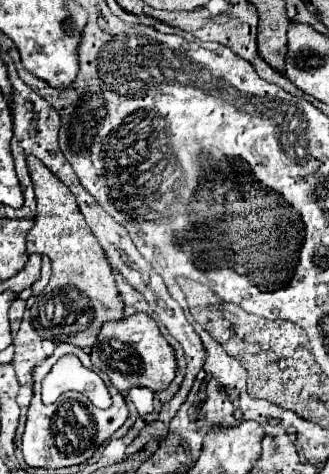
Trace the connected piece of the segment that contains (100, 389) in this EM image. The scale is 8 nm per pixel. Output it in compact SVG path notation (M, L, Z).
M64 355L46 375L42 385L42 401L50 405L66 391L78 391L86 395L100 409L112 405L108 387L102 377L96 371L86 369L76 355Z

